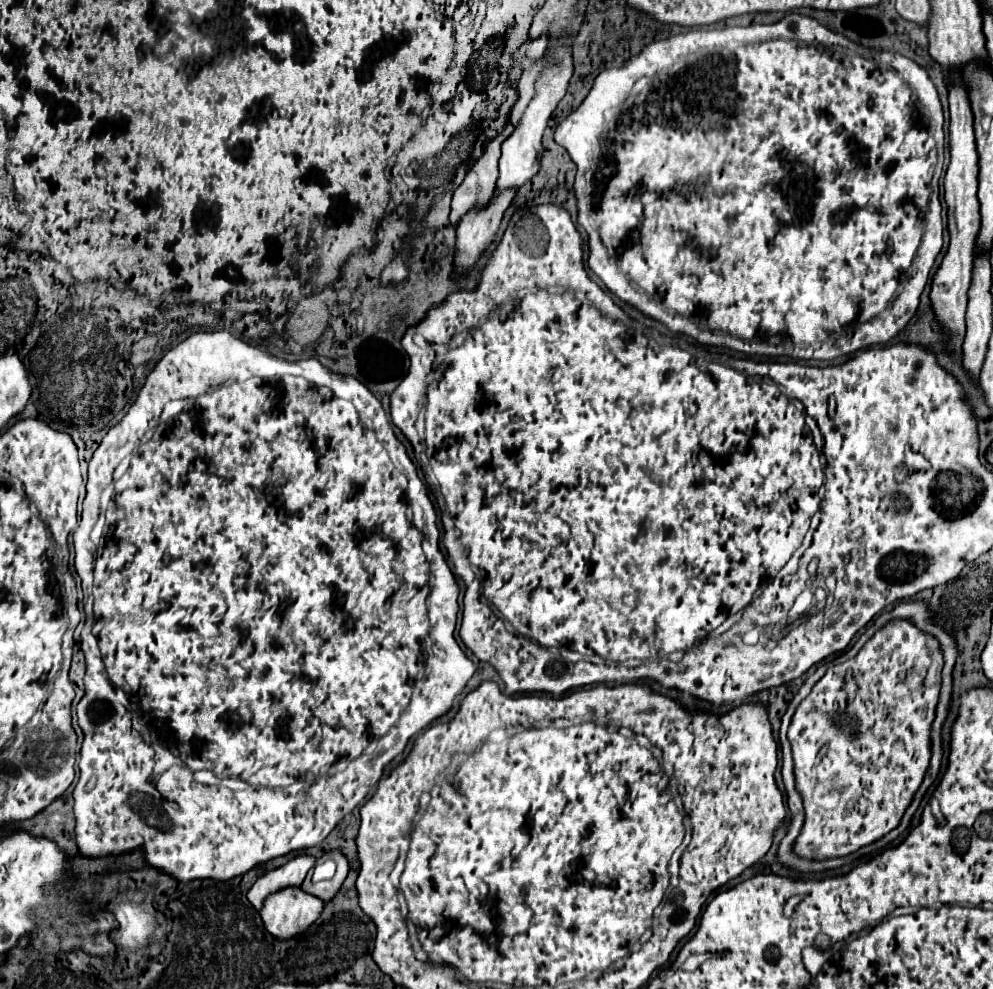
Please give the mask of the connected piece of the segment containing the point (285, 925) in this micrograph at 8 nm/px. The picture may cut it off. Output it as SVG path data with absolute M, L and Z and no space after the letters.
M280 889L264 901L260 917L268 933L276 939L290 939L304 933L320 915L324 901L304 893L304 889Z

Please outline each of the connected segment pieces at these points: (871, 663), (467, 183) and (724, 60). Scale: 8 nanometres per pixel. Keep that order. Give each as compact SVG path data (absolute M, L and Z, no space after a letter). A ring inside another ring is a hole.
M890 619L866 641L854 659L828 667L826 675L796 707L788 727L788 741L794 757L796 789L804 805L804 825L794 841L794 855L810 861L846 857L900 825L930 765L930 735L942 689L942 667L944 655L934 635L920 631L908 619ZM850 669L858 687L856 697L850 697L846 691L846 671Z
M510 117L506 119L502 131L488 141L484 147L482 157L468 169L464 181L458 185L452 197L452 213L450 213L450 223L456 225L464 213L472 209L476 203L484 203L490 199L492 191L496 189L496 177L498 177L498 159L500 159L500 145L504 139L512 133L512 123Z
M788 13L784 19L780 19L778 23L770 23L770 25L750 25L750 27L724 27L724 29L710 29L710 31L688 31L688 33L680 33L676 37L668 37L662 41L654 41L650 45L644 47L644 51L638 57L632 57L624 67L620 69L606 69L602 71L596 79L594 85L588 93L588 97L582 101L582 105L572 111L562 123L560 127L556 127L556 143L562 145L576 167L576 183L574 189L582 191L578 193L578 221L580 225L586 229L588 239L590 239L590 259L588 265L590 269L604 281L604 285L618 295L622 301L634 305L636 309L640 309L644 315L654 317L656 321L662 321L668 329L672 331L682 331L694 339L698 339L700 343L706 345L726 345L730 349L748 353L748 355L788 355L794 359L820 359L820 361L830 361L842 355L850 355L858 349L864 349L868 345L876 345L876 343L884 343L888 339L892 339L916 313L918 303L920 303L920 295L924 291L924 285L928 283L928 273L934 265L936 255L940 253L943 245L943 223L941 217L942 206L940 203L939 180L943 173L944 150L945 150L945 134L943 131L944 116L940 97L936 93L936 87L932 85L932 81L928 79L926 71L914 63L908 57L902 57L898 53L876 53L864 47L858 47L856 43L848 41L846 37L832 33L828 27L820 25L818 21L814 21L812 17L806 15L798 15L798 13ZM736 35L746 35L746 41L738 41ZM754 335L758 337L784 337L784 345L764 345L764 341L740 341L742 339L752 339Z

